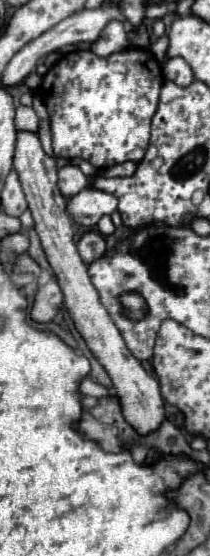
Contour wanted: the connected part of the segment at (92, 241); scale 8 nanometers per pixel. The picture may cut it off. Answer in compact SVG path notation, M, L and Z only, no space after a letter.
M86 231L78 241L78 253L86 265L90 265L94 259L100 259L106 250L106 239L96 231Z

